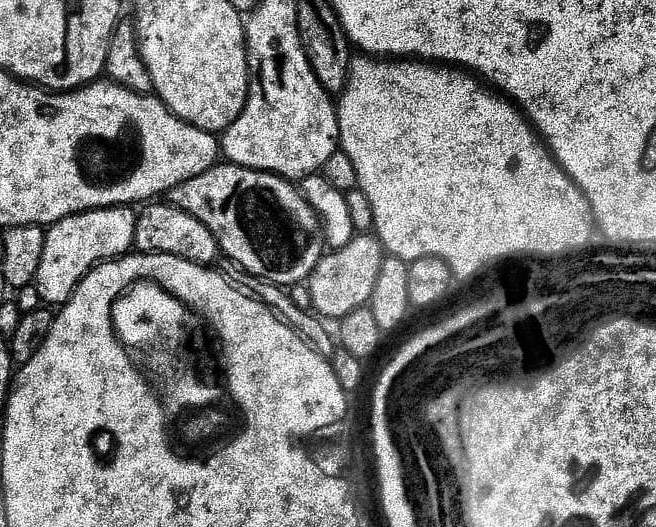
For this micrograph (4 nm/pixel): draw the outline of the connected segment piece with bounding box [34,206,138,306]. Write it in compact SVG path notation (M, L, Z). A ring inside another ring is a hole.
M132 206L99 208L93 212L68 216L51 225L44 233L46 247L42 250L42 263L38 265L34 285L34 292L45 300L41 301L48 306L67 304L77 286L92 273L92 269L129 255L136 242L137 215L137 209Z

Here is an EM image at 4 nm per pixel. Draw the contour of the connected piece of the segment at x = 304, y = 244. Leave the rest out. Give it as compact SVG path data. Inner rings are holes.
M220 162L215 168L206 170L206 174L198 174L184 182L169 193L166 200L186 214L198 218L198 222L202 222L202 226L206 226L206 230L210 230L210 234L214 234L214 238L220 243L221 253L225 257L228 255L238 267L245 268L250 275L257 276L268 284L277 284L285 290L303 285L320 259L326 255L323 224L300 193L299 187L283 176Z

